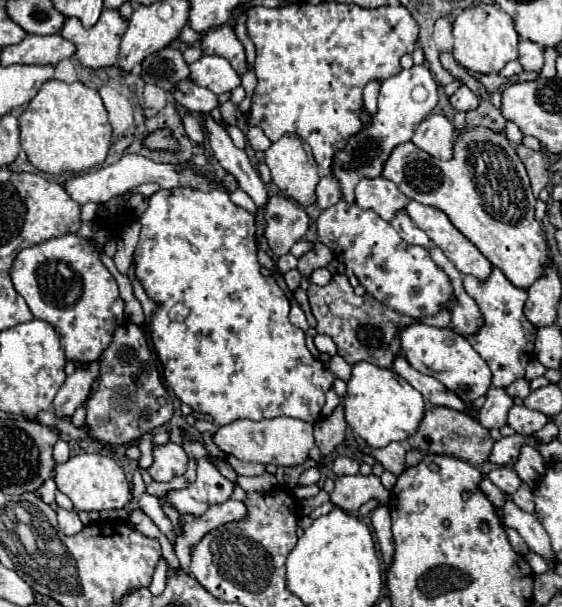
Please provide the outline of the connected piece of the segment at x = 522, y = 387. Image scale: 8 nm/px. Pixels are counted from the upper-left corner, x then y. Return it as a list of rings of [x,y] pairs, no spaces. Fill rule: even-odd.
[[[520,378],[518,382],[512,382],[512,384],[506,388],[506,394],[512,396],[512,398],[526,398],[526,396],[530,394],[528,380],[526,380],[526,378]]]

